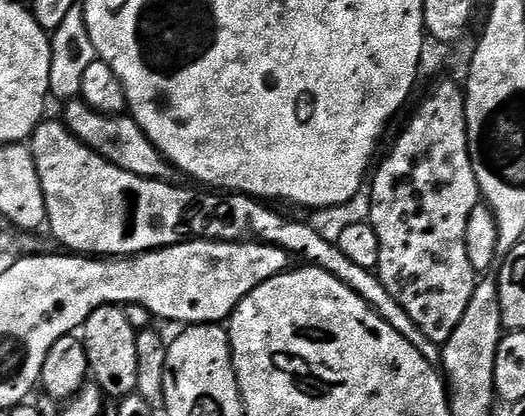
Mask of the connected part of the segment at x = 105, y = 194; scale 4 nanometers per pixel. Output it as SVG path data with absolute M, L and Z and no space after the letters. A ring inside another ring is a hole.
M51 117L45 118L34 129L30 140L34 165L38 169L38 181L42 183L42 193L46 199L46 213L48 221L47 230L52 230L52 235L61 243L61 248L67 249L72 253L79 253L85 257L131 257L143 255L146 251L157 251L163 247L169 247L175 243L186 243L189 239L218 239L222 243L251 243L259 241L269 243L278 249L288 252L289 256L296 257L301 255L305 264L313 267L320 267L326 273L338 277L342 285L346 285L382 321L386 321L426 361L436 365L442 359L441 344L430 341L418 325L414 325L414 320L394 297L390 297L390 289L382 285L379 274L370 269L362 269L362 265L354 265L342 249L331 238L327 239L316 227L311 227L308 223L303 223L300 219L287 219L280 211L271 211L267 202L253 199L250 195L238 195L235 193L217 193L215 190L200 189L200 192L191 191L188 185L177 185L175 183L163 183L157 179L143 179L134 173L126 173L126 169L118 169L110 161L106 161L98 153L94 153L85 143L76 138L63 122L56 123Z

